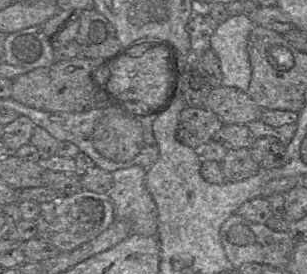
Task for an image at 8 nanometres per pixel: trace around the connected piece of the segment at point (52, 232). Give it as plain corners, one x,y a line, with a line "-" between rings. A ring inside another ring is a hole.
82,190
74,195
40,204
36,221
36,238
55,246
59,252
69,252
94,239
115,220
113,204
108,194

